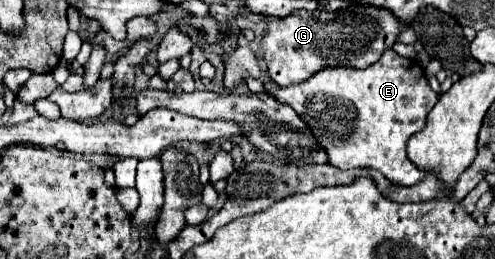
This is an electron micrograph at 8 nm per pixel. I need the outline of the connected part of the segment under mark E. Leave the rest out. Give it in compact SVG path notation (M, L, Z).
M236 45L222 55L222 61L224 89L228 93L240 83L246 83L248 77L262 81L274 99L290 105L308 123L318 143L326 149L330 165L338 169L370 167L398 185L414 185L426 177L406 157L406 141L415 133L414 124L425 124L432 105L438 101L438 93L430 89L424 69L414 59L400 57L392 49L386 49L370 69L324 67L306 79L306 83L294 83L290 87L278 87L268 79L260 61L246 45Z

